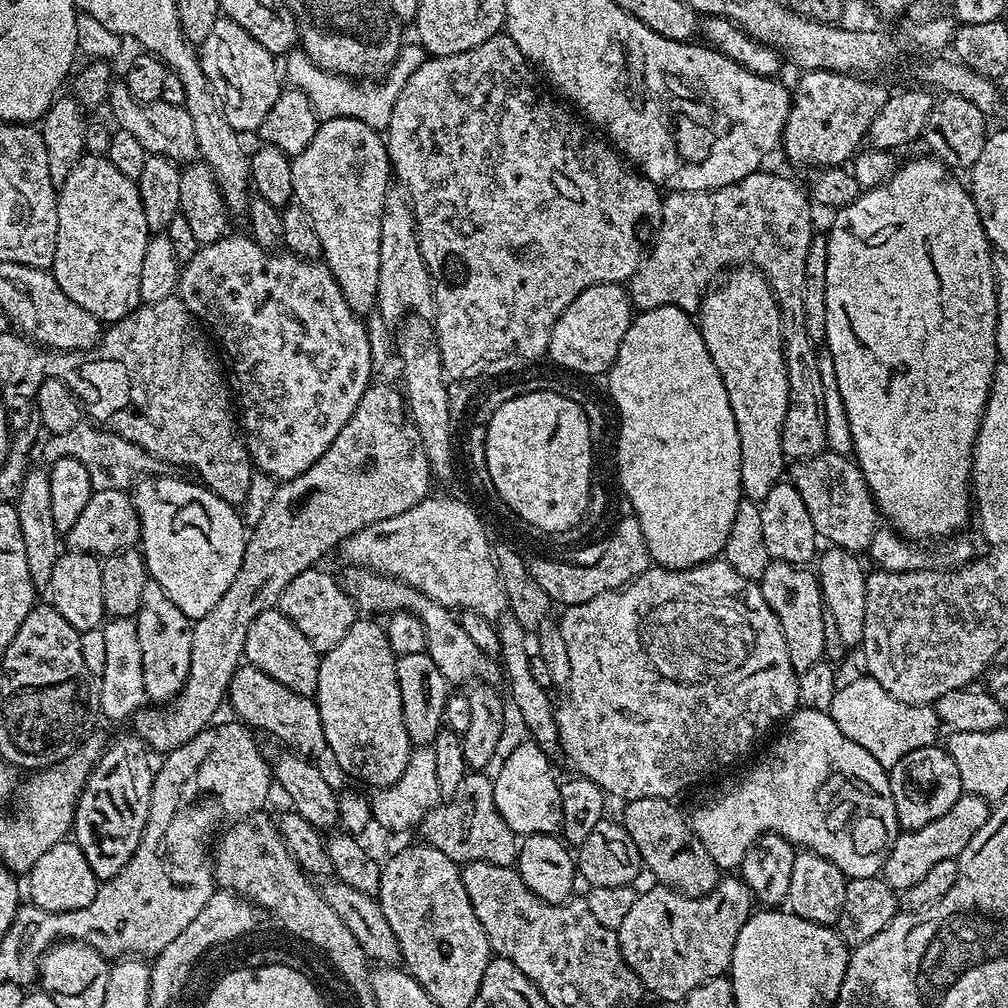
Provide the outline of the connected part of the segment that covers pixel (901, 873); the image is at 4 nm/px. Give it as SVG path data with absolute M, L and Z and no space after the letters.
M961 794L958 802L954 802L954 806L950 806L950 810L942 814L942 818L934 818L934 822L926 822L926 826L921 828L901 831L886 858L882 878L897 893L905 892L910 886L914 886L914 882L919 882L937 862L959 858L962 850L970 846L970 838L974 838L974 834L978 834L978 830L986 826L989 815L989 801L980 796Z

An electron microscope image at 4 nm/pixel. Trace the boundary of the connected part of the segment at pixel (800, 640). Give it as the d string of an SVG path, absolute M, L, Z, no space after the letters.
M772 560L758 583L762 598L766 598L770 610L774 610L782 626L782 634L786 638L786 654L790 654L790 666L794 666L797 674L810 670L810 666L825 659L822 624L824 595L820 592L817 573L808 566Z

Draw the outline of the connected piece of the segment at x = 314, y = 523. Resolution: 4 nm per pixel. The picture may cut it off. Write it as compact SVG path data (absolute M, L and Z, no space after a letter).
M379 382L369 384L354 414L350 414L350 422L338 430L338 438L330 442L326 454L322 454L322 458L318 458L310 470L298 474L298 478L283 481L277 487L262 518L258 518L258 522L251 525L247 533L242 566L238 574L234 574L234 582L228 584L226 594L218 598L218 603L210 610L210 614L199 617L191 625L190 674L184 688L163 711L156 706L145 706L134 717L135 735L145 741L153 753L167 754L174 751L178 746L190 742L190 738L197 736L217 719L216 711L219 710L220 703L225 703L230 682L244 660L246 630L250 630L250 622L254 622L258 614L277 607L282 598L282 590L286 590L286 586L290 586L298 574L319 565L319 560L335 544L336 547L343 545L347 536L353 536L371 524L376 525L379 520L406 514L406 510L418 506L418 502L429 499L431 492L428 491L434 486L431 467L422 446L422 438L405 412L406 401L399 387L396 389L392 384Z

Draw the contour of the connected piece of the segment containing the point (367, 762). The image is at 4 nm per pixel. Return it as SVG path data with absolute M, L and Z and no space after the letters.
M358 618L354 622L354 626L350 626L350 630L346 630L346 635L343 636L342 642L338 642L338 646L334 646L334 650L323 653L320 658L320 669L318 670L318 690L314 697L320 717L322 718L322 730L324 731L324 742L327 751L332 751L332 756L336 759L336 764L348 776L353 776L356 780L361 780L364 784L369 784L369 789L375 790L384 787L390 787L392 783L397 782L406 770L407 763L411 760L411 754L414 749L410 734L406 734L406 722L402 720L402 694L398 690L398 674L396 673L396 653L392 651L390 642L384 633L384 624L378 622L375 624L375 619Z

